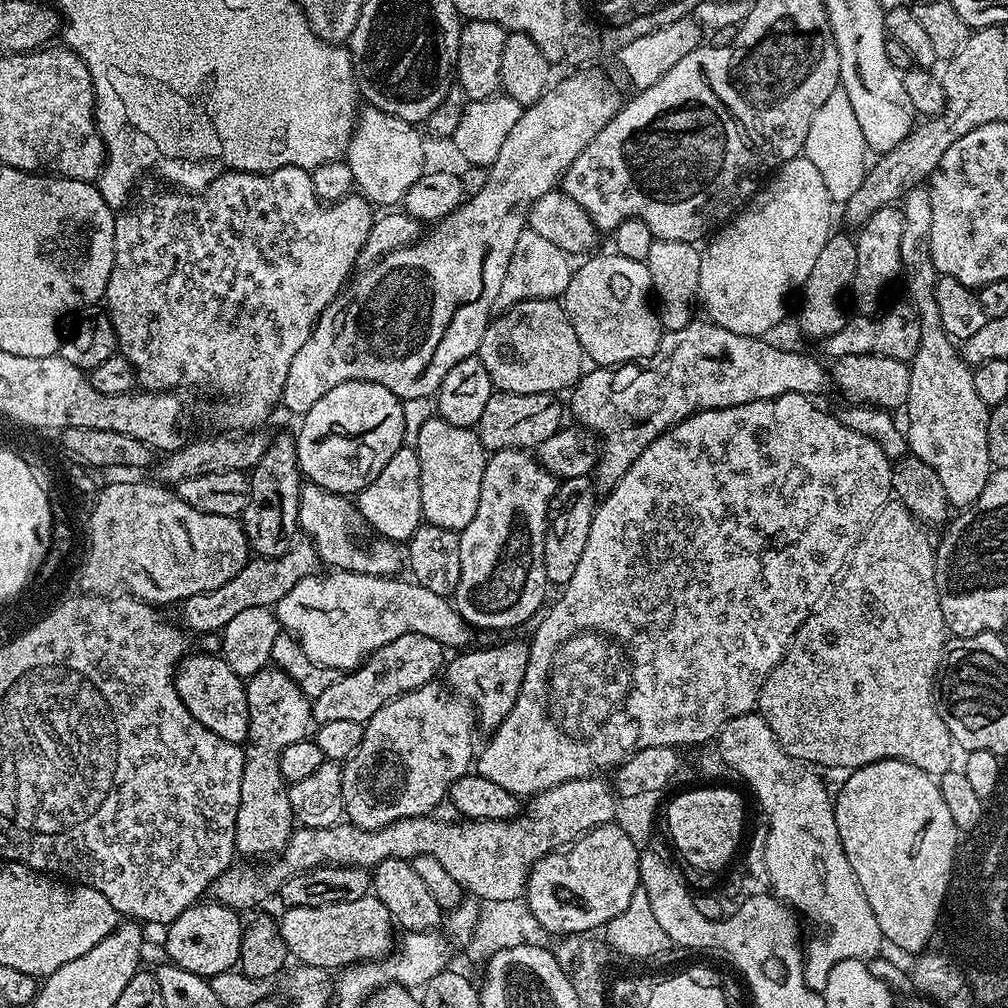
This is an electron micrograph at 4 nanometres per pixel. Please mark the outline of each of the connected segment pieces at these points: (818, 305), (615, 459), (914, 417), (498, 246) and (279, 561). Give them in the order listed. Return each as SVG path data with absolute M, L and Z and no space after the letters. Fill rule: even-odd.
M833 234L828 237L826 246L822 246L822 250L818 253L818 259L814 261L814 270L810 270L810 278L804 284L800 296L800 328L816 342L824 341L830 334L836 334L844 325L846 319L846 311L844 312L844 295L849 295L852 283L854 282L854 274L858 270L858 250L856 249L855 239L851 235L839 236Z
M694 318L682 326L682 330L664 332L658 342L658 350L649 360L635 364L596 366L591 369L593 372L585 371L571 389L570 412L581 420L577 421L585 429L595 430L602 437L594 467L597 493L607 494L619 482L622 474L630 470L638 454L650 446L650 442L696 412L705 412L711 408L733 408L759 400L773 400L779 396L812 398L815 392L829 387L830 372L827 367L823 368L814 357L807 356L804 352L791 352L770 341L771 339L759 336L734 334L707 318Z
M917 186L904 193L902 197L904 209L904 225L902 226L902 269L903 283L908 283L907 299L916 313L920 315L922 338L914 358L910 361L910 394L906 405L908 426L906 435L911 455L922 458L929 464L942 481L946 490L946 498L953 509L963 510L971 506L978 494L992 477L994 465L986 446L986 430L988 429L989 405L978 398L974 390L973 369L963 358L961 349L957 347L951 336L946 334L942 326L942 318L938 318L938 302L936 301L936 282L938 273L934 266L934 258L930 254L930 194L927 187Z
M576 70L566 75L563 79L557 79L543 96L540 96L537 101L523 109L518 122L511 127L510 134L506 135L506 142L503 143L501 150L498 151L497 160L488 168L486 186L482 186L482 190L478 190L478 194L467 197L458 210L451 212L448 217L439 221L433 227L436 229L429 236L427 233L423 238L417 240L416 243L408 244L405 248L399 248L390 254L386 254L377 264L367 265L363 269L364 273L360 277L357 275L341 291L336 300L330 302L330 306L326 306L326 310L320 315L318 322L312 328L310 338L303 344L302 350L298 350L298 354L294 354L294 362L290 362L290 370L286 373L286 386L280 395L283 407L286 406L290 411L297 412L297 414L308 412L310 406L314 406L314 402L318 402L318 398L322 398L322 394L326 394L329 390L334 390L334 386L342 386L342 382L347 380L365 380L366 382L381 384L386 386L386 390L390 390L395 395L404 392L404 388L408 388L408 384L412 384L412 380L417 380L417 373L424 367L428 356L431 356L432 348L436 348L436 340L440 340L440 328L444 328L444 320L448 320L448 312L452 312L452 308L456 308L456 304L460 304L460 300L468 300L468 296L476 296L476 292L480 292L480 276L500 276L501 282L504 281L506 278L506 266L510 266L510 254L514 254L514 246L518 246L518 238L526 231L526 217L528 211L532 209L532 203L538 198L542 198L542 194L553 191L563 181L564 171L574 162L574 158L578 158L578 154L582 154L582 150L586 150L586 146L590 141L620 111L622 97L620 97L619 90L602 73L588 71L592 70ZM332 352L336 352L336 356L340 356L340 352L344 352L344 364L340 364L340 360L332 360Z
M311 542L293 543L286 554L273 556L271 558L252 558L245 564L226 586L218 586L218 590L206 590L202 594L188 596L179 605L180 620L189 633L192 632L216 632L219 633L226 622L231 622L236 615L242 614L242 610L251 608L272 608L302 578L317 575L321 571L322 561L319 554L316 553L316 547Z

